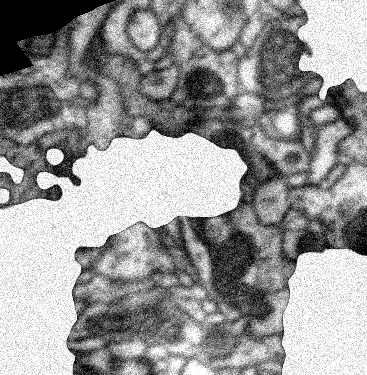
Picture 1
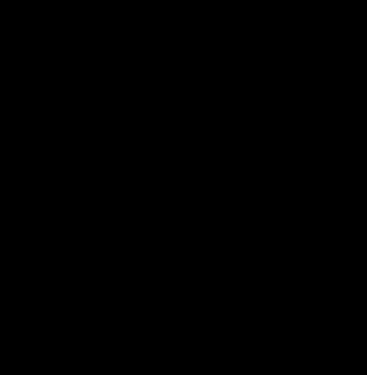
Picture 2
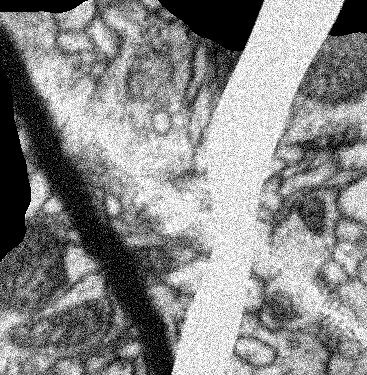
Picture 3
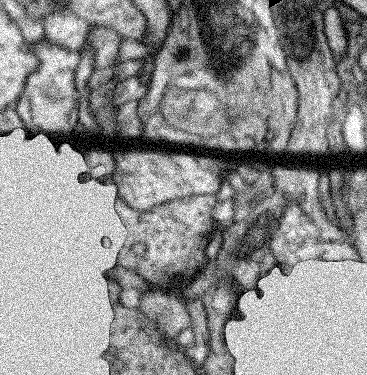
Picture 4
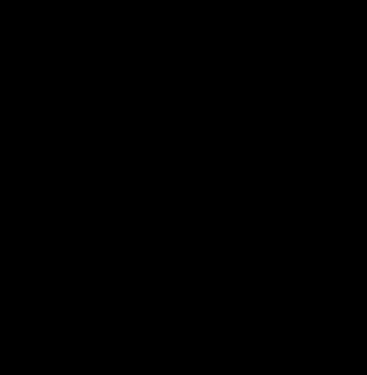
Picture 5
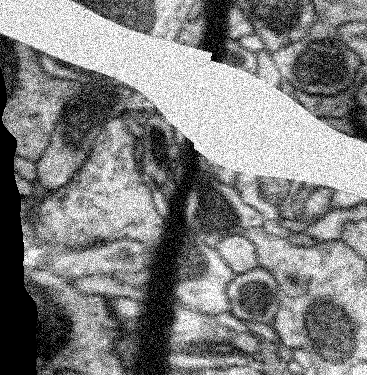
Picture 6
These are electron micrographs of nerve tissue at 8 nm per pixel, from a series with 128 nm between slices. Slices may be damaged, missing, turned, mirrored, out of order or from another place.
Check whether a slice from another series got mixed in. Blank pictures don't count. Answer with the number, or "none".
none

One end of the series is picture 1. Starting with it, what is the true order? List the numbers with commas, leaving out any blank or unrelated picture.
1, 6, 3, 4

